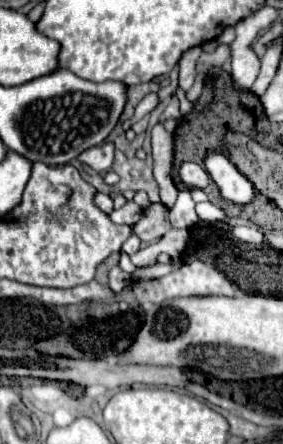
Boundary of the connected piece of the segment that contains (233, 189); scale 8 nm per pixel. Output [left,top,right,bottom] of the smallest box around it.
[211,152,255,204]

